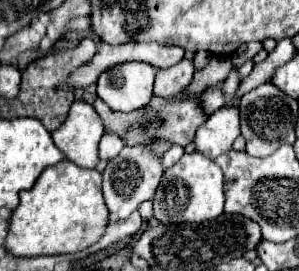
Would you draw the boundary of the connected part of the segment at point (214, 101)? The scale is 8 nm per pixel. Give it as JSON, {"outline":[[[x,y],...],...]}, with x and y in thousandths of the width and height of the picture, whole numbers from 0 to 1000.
{"outline":[[[736,325],[682,332],[682,339],[669,347],[669,362],[676,362],[676,391],[689,399],[696,421],[709,421],[709,413],[722,413],[729,399],[749,391],[749,362],[742,362],[742,332],[736,332]]]}

